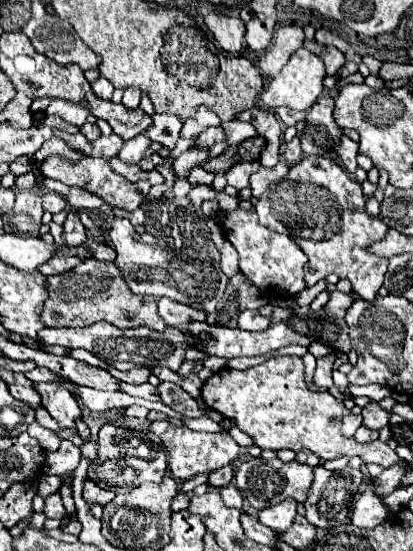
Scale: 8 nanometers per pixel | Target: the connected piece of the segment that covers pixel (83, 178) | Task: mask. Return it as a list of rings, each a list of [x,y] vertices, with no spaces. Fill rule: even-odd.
[[[49,157],[43,161],[41,165],[41,173],[49,179],[57,179],[65,185],[75,185],[75,187],[81,187],[81,189],[87,189],[91,193],[95,193],[97,197],[101,197],[107,205],[111,207],[121,207],[121,209],[127,209],[127,211],[135,211],[141,201],[145,199],[145,195],[149,193],[151,185],[149,181],[137,181],[137,183],[131,183],[127,181],[125,177],[113,173],[113,169],[105,163],[105,159],[93,159],[93,157],[85,157],[81,159],[81,163],[65,163],[65,159],[61,157]]]

